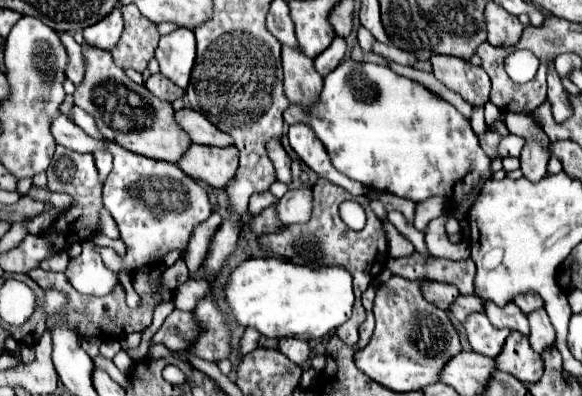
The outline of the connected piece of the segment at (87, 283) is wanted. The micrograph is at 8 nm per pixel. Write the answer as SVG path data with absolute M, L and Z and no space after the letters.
M92 242L82 244L82 254L76 258L70 258L64 274L70 280L70 284L82 294L104 296L112 292L112 288L118 284L118 274L110 272L104 266Z

